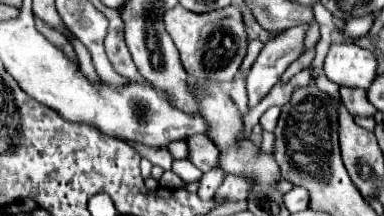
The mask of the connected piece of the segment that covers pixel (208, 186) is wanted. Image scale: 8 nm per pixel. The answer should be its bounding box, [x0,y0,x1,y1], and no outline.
[197,164,225,200]

